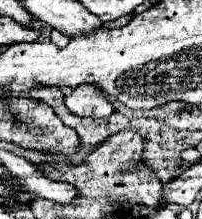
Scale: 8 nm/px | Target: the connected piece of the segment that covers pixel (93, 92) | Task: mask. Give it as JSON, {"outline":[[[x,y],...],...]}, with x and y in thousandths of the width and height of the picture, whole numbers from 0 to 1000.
{"outline":[[[450,384],[381,393],[351,429],[332,429],[322,484],[401,539],[530,539],[559,521],[550,466],[530,466],[510,438],[490,438],[480,402]]]}

